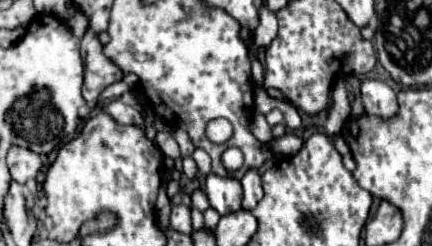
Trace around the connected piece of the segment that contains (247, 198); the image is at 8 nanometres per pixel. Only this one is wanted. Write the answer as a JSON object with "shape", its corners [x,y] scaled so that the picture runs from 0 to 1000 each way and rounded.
{"shape":[[[576,691],[558,724],[563,756],[563,854],[586,854],[595,821],[609,805],[609,764],[604,764],[604,715],[595,691]]]}

